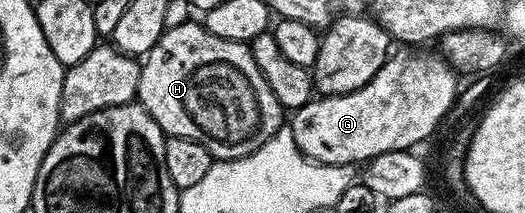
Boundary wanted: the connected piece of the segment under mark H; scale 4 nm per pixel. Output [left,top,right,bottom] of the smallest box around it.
[137,21,285,161]

